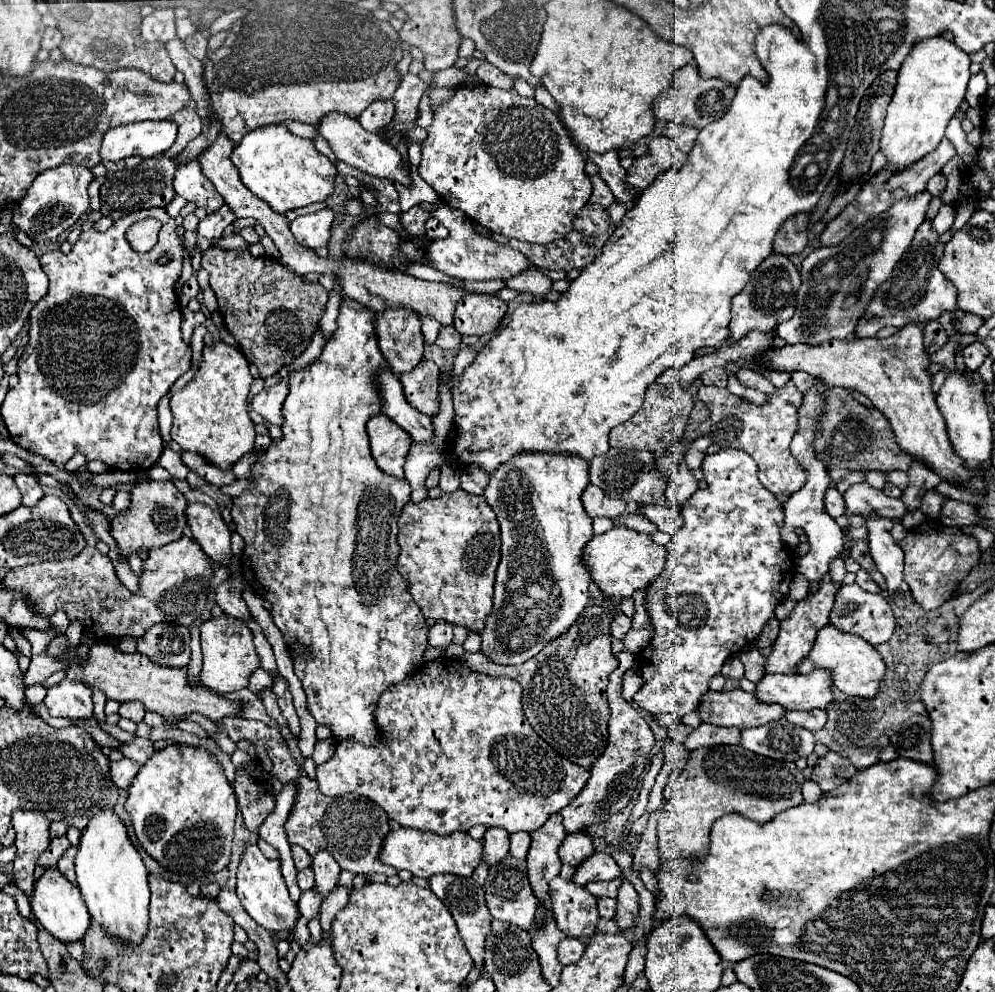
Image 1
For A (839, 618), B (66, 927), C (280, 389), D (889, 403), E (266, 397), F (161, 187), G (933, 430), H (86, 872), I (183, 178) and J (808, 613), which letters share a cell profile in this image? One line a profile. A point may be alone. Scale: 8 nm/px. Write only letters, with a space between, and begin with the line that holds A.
A
B
C E
D G
F
H
I
J

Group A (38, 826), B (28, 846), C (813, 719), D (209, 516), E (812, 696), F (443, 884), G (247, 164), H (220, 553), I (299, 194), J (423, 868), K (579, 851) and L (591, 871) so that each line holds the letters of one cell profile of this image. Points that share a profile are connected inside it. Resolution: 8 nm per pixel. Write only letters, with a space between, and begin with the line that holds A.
A B
C
D H
E
F
G I
J
K
L

